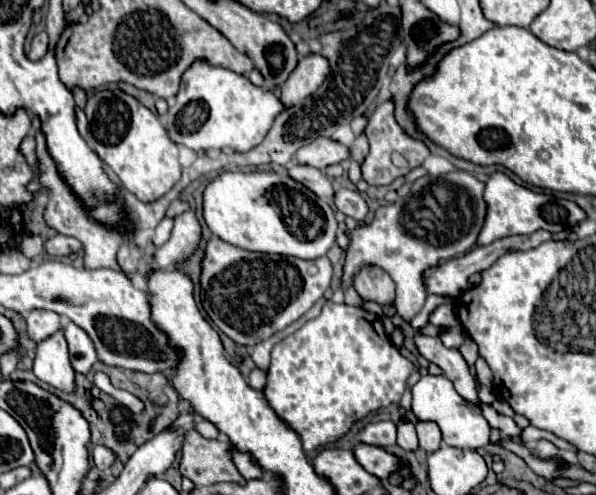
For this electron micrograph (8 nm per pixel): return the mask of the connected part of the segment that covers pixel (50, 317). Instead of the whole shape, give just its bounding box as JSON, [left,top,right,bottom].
[25,309,61,341]

